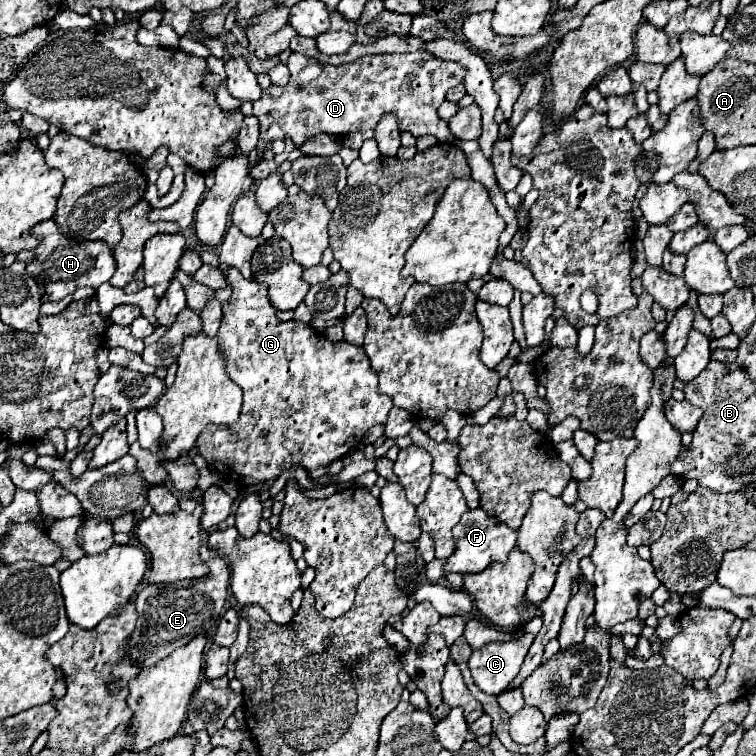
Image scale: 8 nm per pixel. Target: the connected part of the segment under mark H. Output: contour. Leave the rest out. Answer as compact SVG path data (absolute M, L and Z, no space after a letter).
M52 220L34 226L32 236L36 236L40 244L28 252L20 252L16 258L26 264L26 270L34 276L38 284L44 284L42 302L58 302L64 296L74 294L80 286L98 288L100 284L108 282L116 270L116 262L112 260L112 250L108 244L100 240L98 242L68 240L62 232L58 232Z

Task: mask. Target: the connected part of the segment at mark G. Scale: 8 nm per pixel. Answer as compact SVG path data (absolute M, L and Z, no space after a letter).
M236 268L226 270L226 280L232 286L232 296L222 304L224 316L216 334L218 354L224 360L226 374L244 390L244 404L234 424L208 424L208 428L200 432L196 446L210 468L230 474L232 480L246 486L262 480L274 482L274 478L292 464L302 464L312 472L312 478L322 478L336 458L350 452L350 440L354 448L374 424L386 422L392 400L378 392L376 372L370 370L370 360L362 346L352 346L344 340L330 342L322 332L298 320L280 322L276 308L268 304L268 286L246 280Z

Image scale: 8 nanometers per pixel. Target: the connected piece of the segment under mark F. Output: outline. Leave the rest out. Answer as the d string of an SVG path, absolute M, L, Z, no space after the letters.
M474 508L462 514L462 520L452 528L456 550L444 564L444 574L448 572L482 572L492 562L504 562L508 558L508 552L516 546L516 530L506 528L502 522L490 518L484 510Z

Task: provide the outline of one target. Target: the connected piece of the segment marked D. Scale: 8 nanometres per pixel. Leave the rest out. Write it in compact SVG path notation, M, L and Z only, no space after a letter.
M408 52L408 54L376 54L362 56L350 64L320 64L316 58L308 58L304 54L292 54L288 58L290 82L286 86L270 86L262 98L254 102L254 116L260 120L260 140L264 140L266 130L272 124L278 124L284 134L294 142L294 146L302 146L308 138L316 134L336 134L346 136L352 132L374 130L382 118L382 114L394 114L400 130L408 130L414 138L420 136L436 136L440 142L452 142L454 136L448 130L448 122L438 116L440 104L446 100L446 92L454 88L464 76L466 68L452 60L436 58L428 52Z

